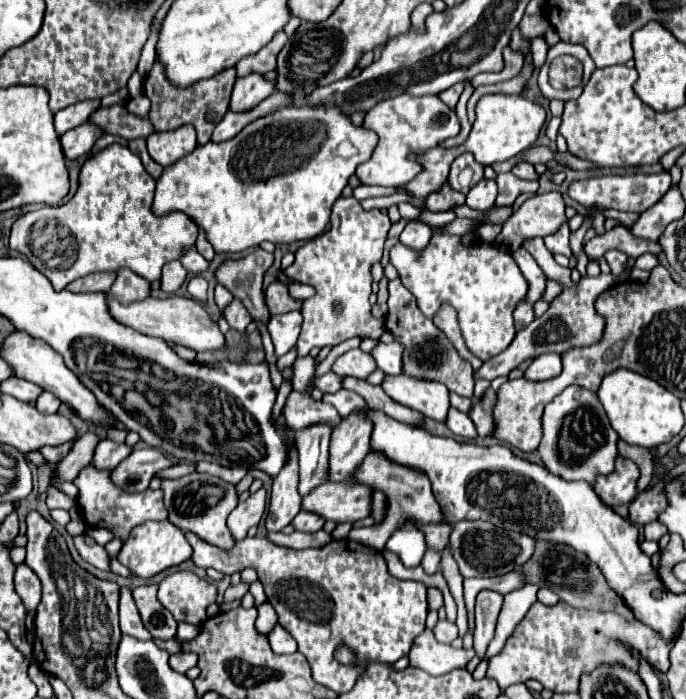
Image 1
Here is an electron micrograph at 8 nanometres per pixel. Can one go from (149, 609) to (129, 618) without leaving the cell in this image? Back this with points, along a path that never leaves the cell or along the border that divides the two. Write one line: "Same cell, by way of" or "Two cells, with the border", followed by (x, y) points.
Two cells, with the border (132, 591), (133, 599), (136, 603), (136, 606), (138, 607), (142, 622), (144, 623), (144, 626), (152, 633), (153, 639)

